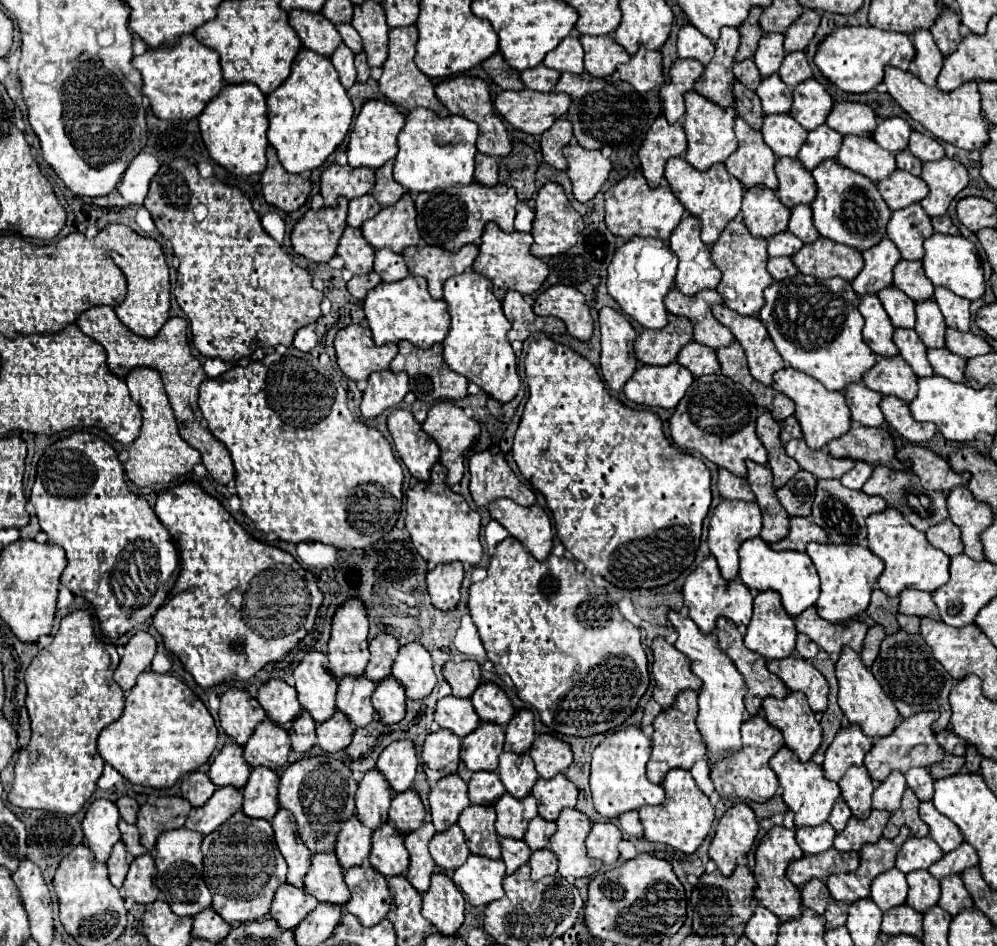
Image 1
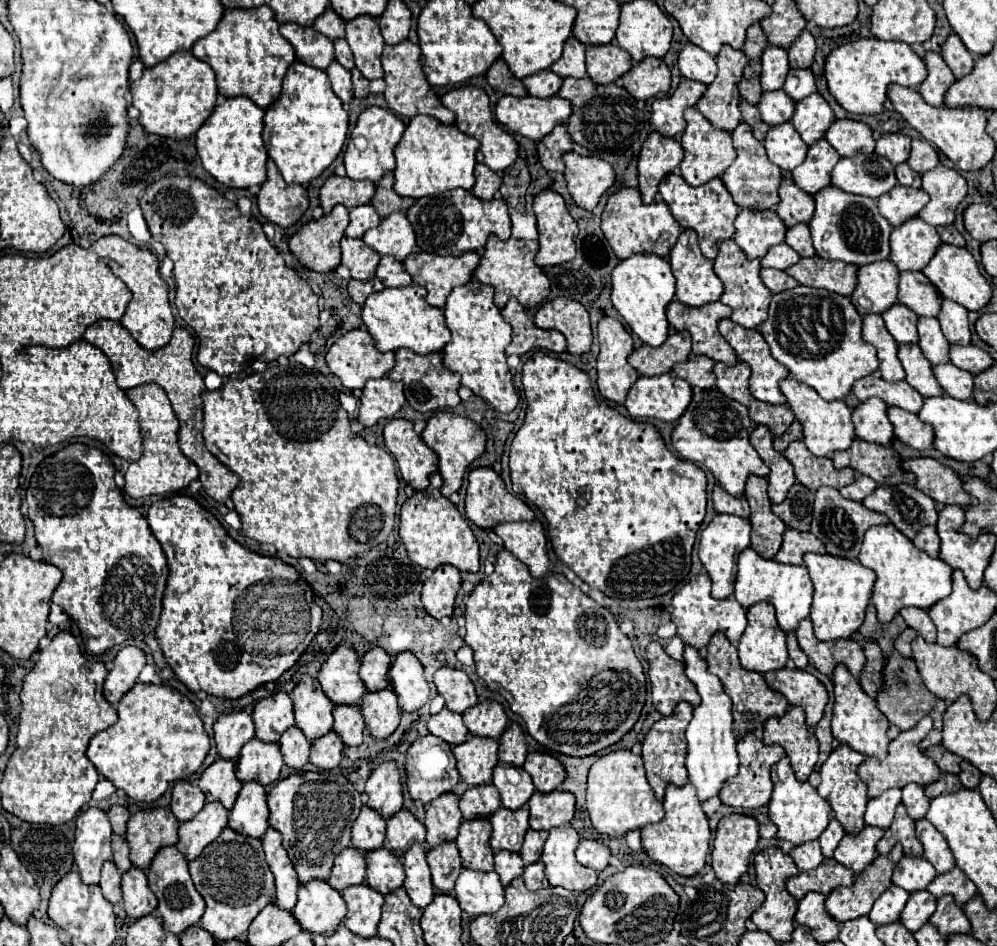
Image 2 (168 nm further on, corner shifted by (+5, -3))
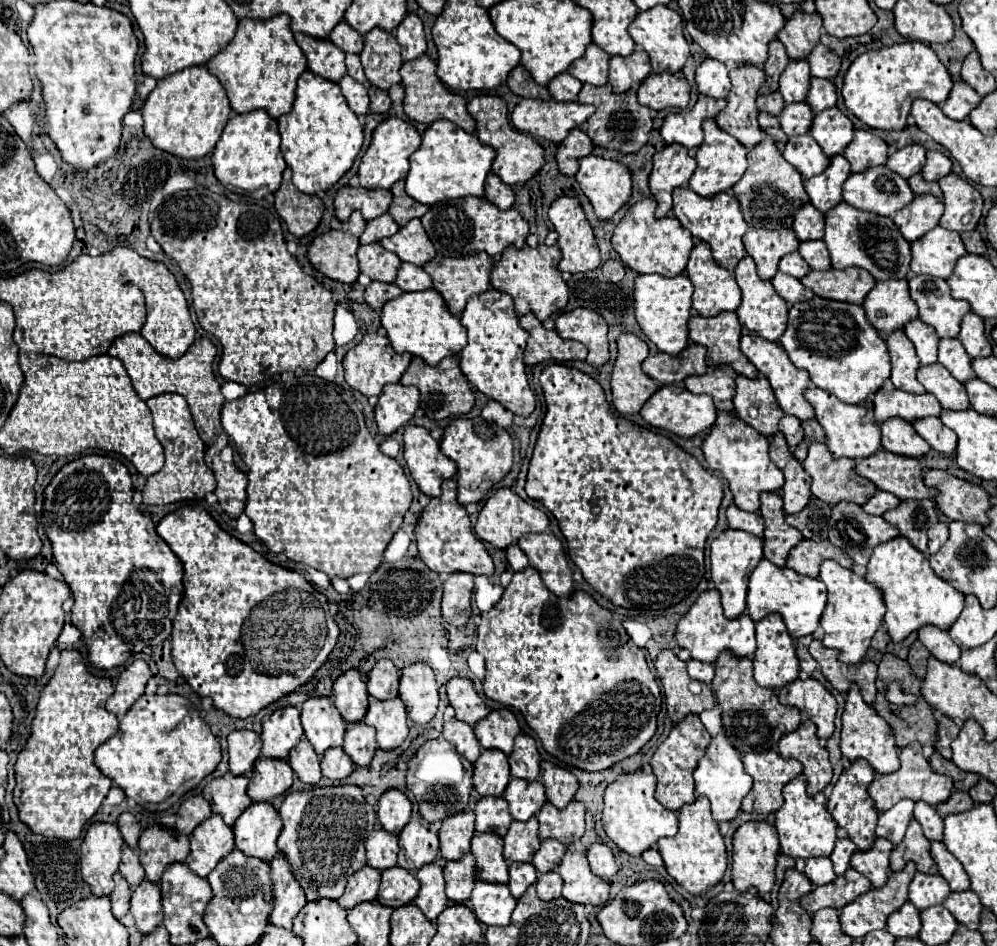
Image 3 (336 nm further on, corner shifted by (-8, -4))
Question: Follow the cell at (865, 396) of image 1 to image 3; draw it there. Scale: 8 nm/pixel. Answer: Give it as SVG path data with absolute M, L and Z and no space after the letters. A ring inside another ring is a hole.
M884 420L878 426L882 430L882 448L888 452L920 458L930 450L928 442L920 438L912 424L906 424L906 420Z

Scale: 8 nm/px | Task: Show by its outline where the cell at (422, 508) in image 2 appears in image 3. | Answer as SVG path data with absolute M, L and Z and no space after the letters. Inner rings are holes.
M444 480L442 482L442 494L438 498L432 498L430 504L422 510L420 520L414 528L414 536L418 542L418 554L422 562L434 572L470 572L470 574L494 574L494 562L484 548L484 542L474 536L472 522L468 518L466 508L456 500L456 480Z

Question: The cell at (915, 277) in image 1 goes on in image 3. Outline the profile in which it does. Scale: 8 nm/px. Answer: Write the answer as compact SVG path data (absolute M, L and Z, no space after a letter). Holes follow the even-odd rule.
M912 276L908 284L910 296L920 310L920 320L934 326L940 338L958 336L960 320L970 310L970 304L966 300L952 298L950 288L942 278L938 278L934 284L928 286L926 278Z

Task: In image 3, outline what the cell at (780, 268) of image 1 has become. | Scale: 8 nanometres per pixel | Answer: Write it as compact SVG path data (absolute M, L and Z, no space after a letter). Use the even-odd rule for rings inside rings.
M778 272L774 278L772 278L772 284L776 288L776 292L788 302L788 304L796 304L796 302L802 302L802 300L810 300L814 296L814 292L810 292L804 284L800 284L798 278L794 276L788 276L784 272Z

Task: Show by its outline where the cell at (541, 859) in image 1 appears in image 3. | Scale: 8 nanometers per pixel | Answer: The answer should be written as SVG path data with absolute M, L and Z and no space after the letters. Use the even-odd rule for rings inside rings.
M558 872L540 874L536 880L536 888L542 900L556 900L562 896L562 878Z

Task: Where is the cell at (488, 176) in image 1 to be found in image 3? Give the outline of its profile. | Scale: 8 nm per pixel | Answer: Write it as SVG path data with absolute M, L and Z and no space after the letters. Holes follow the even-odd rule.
M490 172L490 176L486 178L486 194L484 194L484 198L488 202L496 204L502 210L508 210L514 204L514 190L508 184L504 184L502 180L498 180L498 176L494 172Z

